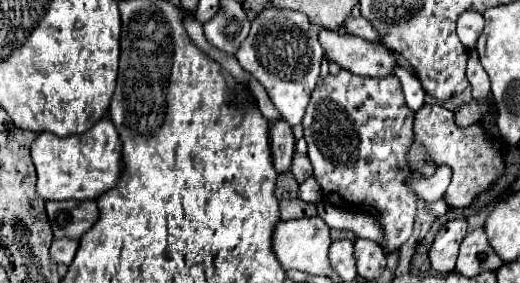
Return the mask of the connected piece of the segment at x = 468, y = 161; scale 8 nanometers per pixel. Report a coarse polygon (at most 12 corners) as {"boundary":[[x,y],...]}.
{"boundary":[[443,105],[415,115],[417,143],[449,165],[449,207],[465,209],[503,173],[481,125],[459,129]]}

